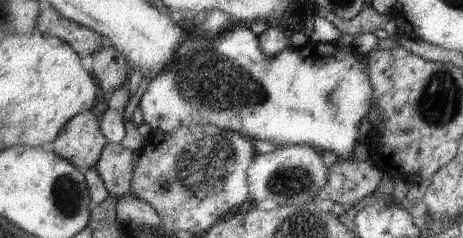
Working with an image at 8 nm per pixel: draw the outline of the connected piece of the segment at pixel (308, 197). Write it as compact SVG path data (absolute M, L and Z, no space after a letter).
M311 144L286 145L269 153L257 154L249 170L250 204L272 200L283 207L316 202L320 192L329 184L331 168L322 151Z

